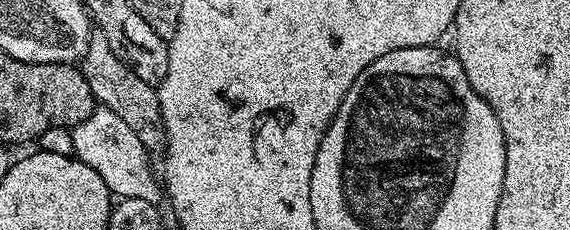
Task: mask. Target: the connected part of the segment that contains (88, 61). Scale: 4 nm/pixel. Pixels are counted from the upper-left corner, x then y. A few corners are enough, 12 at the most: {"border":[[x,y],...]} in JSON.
{"border":[[90,33],[79,63],[96,101],[164,155],[157,86]]}

